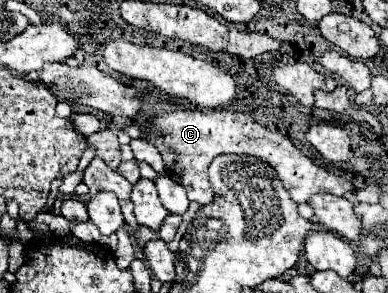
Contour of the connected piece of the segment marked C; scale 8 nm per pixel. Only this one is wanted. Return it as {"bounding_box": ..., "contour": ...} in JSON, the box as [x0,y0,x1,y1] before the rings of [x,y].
{"bounding_box":[148,110,354,206],"contour":[[[176,110],[170,114],[158,116],[150,124],[164,134],[150,136],[148,142],[152,142],[158,148],[158,152],[162,154],[164,168],[182,178],[182,186],[186,188],[188,198],[196,200],[200,206],[212,202],[212,188],[208,184],[206,168],[218,154],[228,154],[228,152],[258,156],[264,162],[272,164],[272,168],[278,172],[280,180],[284,182],[284,188],[290,192],[290,196],[296,204],[308,202],[308,198],[318,192],[328,192],[334,196],[346,196],[348,192],[354,192],[354,184],[350,180],[316,166],[308,156],[304,156],[292,144],[292,140],[288,136],[270,132],[268,128],[252,122],[252,118],[248,114],[228,112],[228,110],[222,110],[222,112],[220,110],[214,110],[214,112]]]}

